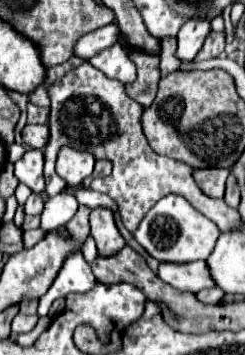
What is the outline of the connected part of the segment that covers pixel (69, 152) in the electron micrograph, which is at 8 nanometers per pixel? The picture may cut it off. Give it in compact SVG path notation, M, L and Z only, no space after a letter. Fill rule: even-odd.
M60 147L58 161L56 161L56 173L72 187L80 187L80 183L92 175L94 169L94 157L88 151L78 151L72 147Z

